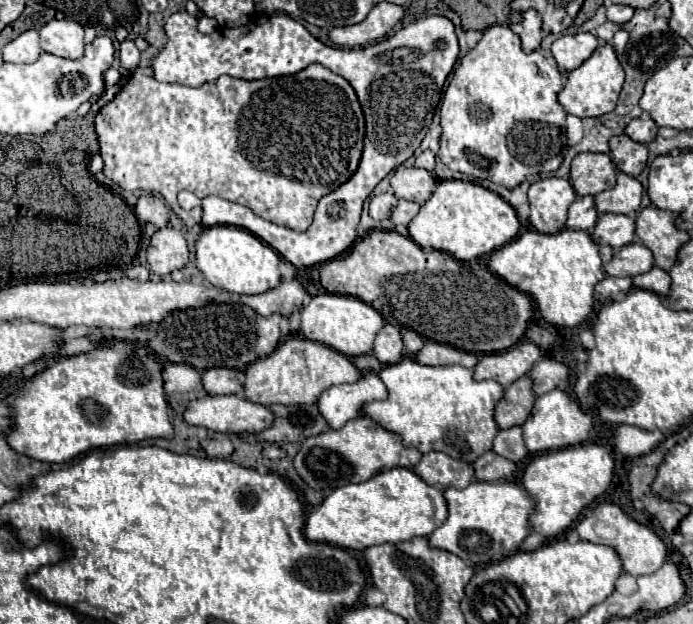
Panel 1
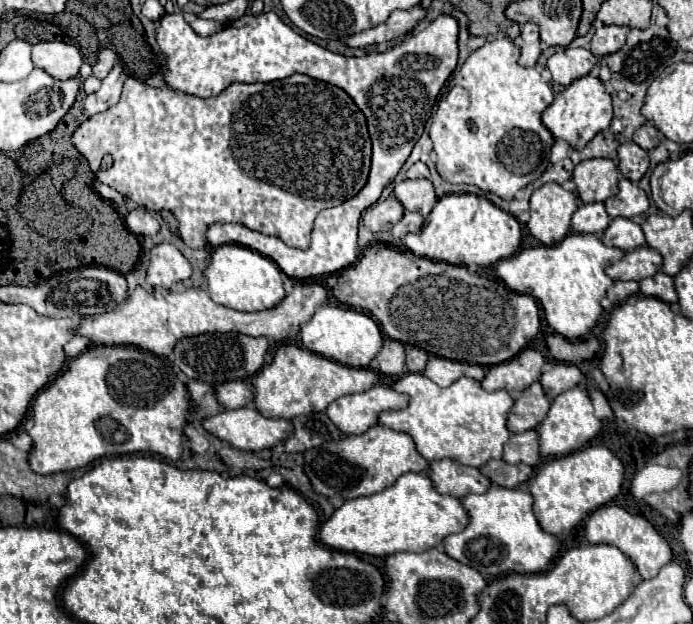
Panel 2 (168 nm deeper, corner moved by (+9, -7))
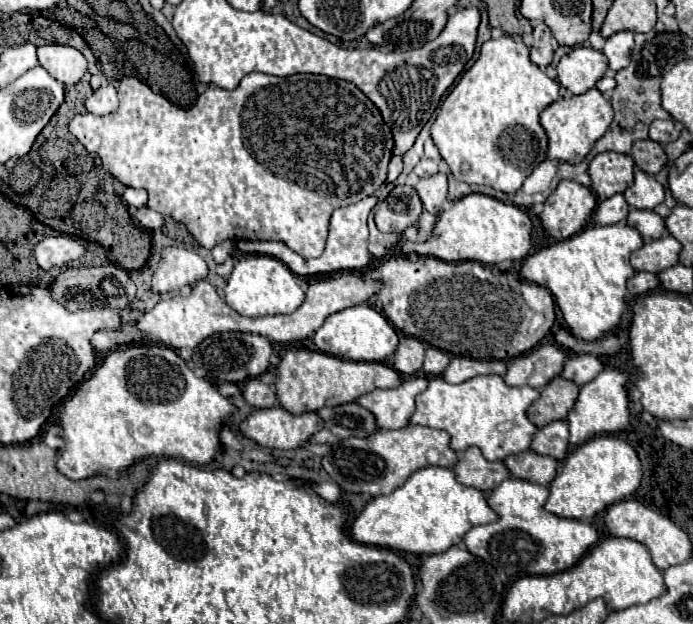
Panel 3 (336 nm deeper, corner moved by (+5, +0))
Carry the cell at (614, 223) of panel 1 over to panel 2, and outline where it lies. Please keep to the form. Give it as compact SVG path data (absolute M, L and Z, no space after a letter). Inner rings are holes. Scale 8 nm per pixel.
M613 218L607 230L601 234L601 242L605 246L621 248L623 252L629 252L633 248L639 248L645 244L645 236L639 224L627 218Z

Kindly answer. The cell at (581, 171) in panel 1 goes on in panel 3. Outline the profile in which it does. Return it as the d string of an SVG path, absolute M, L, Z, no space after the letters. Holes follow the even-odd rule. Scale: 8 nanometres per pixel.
M599 153L591 165L589 175L593 179L593 191L603 201L613 197L615 193L623 193L629 185L633 185L633 171L635 163L631 155L623 153Z

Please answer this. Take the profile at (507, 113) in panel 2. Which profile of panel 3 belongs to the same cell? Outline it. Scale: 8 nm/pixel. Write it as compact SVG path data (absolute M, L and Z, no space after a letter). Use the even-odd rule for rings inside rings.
M511 35L489 39L481 45L479 59L443 101L439 115L431 125L431 137L451 173L459 181L489 185L503 193L515 193L521 189L525 177L547 157L547 135L539 123L539 115L547 105L555 103L557 99L559 85L531 63L529 49L523 41Z

